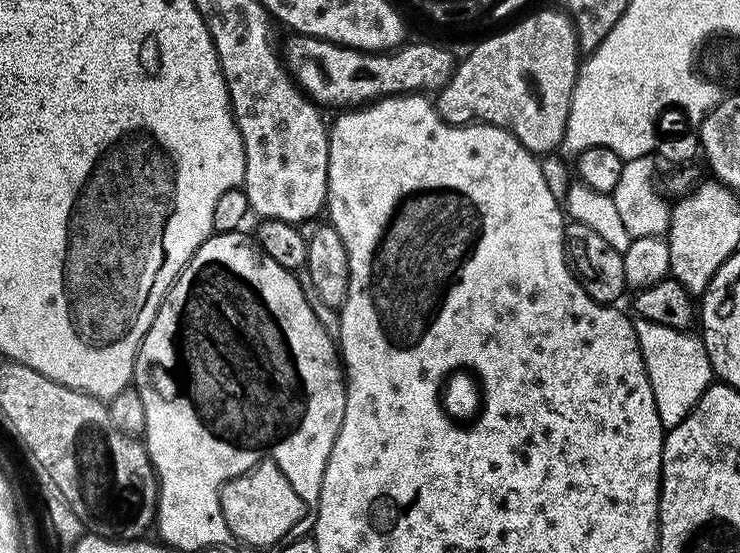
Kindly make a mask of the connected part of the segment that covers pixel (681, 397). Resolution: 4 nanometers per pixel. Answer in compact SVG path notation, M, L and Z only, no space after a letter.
M645 319L636 324L636 337L640 339L640 349L644 355L644 365L648 367L652 389L658 398L662 398L665 405L695 404L714 380L712 360L708 357L703 342L694 333L684 331L688 330L681 330L663 322L652 324Z

